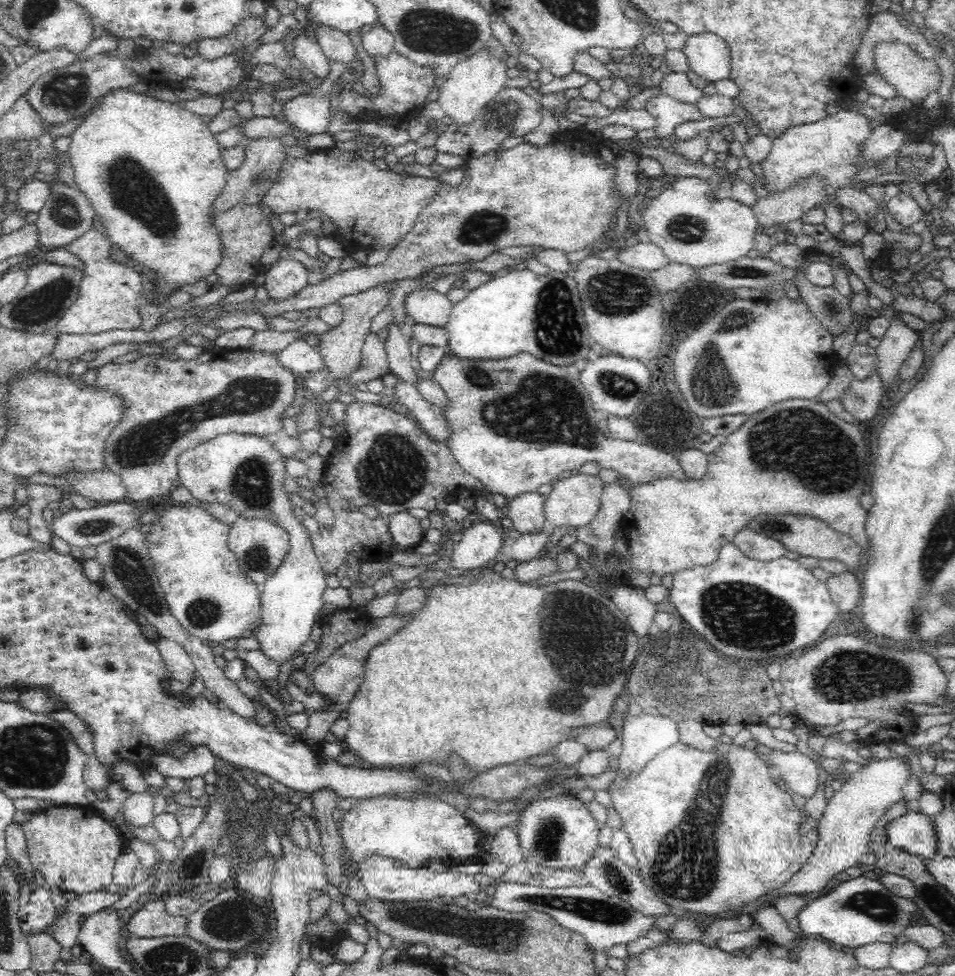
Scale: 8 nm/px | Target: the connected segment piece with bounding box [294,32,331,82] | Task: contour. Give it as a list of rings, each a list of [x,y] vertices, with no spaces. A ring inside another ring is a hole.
[[[304,32],[294,40],[294,51],[296,64],[310,70],[316,76],[315,81],[323,82],[330,74],[331,62],[327,60],[320,46],[310,41]]]

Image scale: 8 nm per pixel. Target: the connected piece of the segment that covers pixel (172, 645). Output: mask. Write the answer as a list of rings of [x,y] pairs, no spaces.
[[[161,636],[154,643],[160,651],[162,660],[170,671],[171,677],[184,684],[192,684],[196,676],[196,667],[190,658],[190,655],[180,644],[170,641]]]

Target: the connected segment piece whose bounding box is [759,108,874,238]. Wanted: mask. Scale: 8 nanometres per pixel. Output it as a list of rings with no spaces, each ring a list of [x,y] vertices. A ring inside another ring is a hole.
[[[843,108],[836,114],[828,114],[826,118],[818,119],[818,122],[791,126],[773,140],[770,154],[766,156],[762,164],[759,164],[762,169],[762,178],[765,180],[764,188],[769,194],[776,194],[796,179],[822,173],[826,177],[824,187],[828,191],[832,204],[818,205],[826,215],[825,226],[832,234],[832,238],[836,237],[845,225],[842,222],[840,209],[835,208],[833,204],[833,202],[840,203],[836,199],[836,190],[853,188],[856,172],[864,169],[860,161],[860,144],[863,139],[872,134],[873,129],[874,124],[862,113],[857,110],[845,111]]]

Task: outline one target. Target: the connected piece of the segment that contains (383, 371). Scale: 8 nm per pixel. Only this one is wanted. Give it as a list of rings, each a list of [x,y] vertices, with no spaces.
[[[370,332],[364,339],[361,350],[361,365],[347,378],[350,386],[356,387],[358,382],[368,382],[374,378],[382,378],[389,372],[389,364],[385,351],[385,342],[376,333]]]

